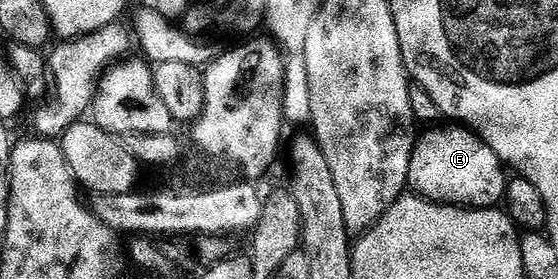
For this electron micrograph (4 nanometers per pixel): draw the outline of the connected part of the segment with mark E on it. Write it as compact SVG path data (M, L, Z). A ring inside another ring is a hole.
M459 125L446 126L426 130L418 138L408 168L408 188L433 204L496 208L504 200L508 185L506 166L473 130Z

